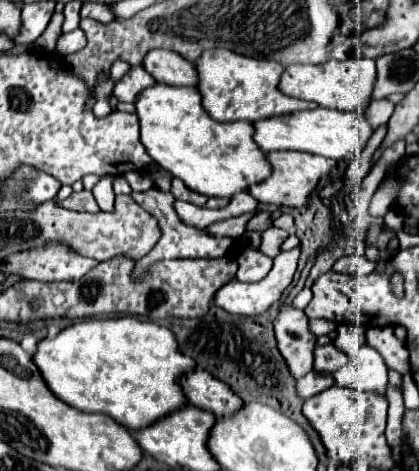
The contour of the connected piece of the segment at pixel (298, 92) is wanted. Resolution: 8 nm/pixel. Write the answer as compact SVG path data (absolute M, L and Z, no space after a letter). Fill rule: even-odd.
M349 57L349 60L343 60L343 62L339 62L339 60L329 60L329 62L325 62L325 64L317 64L317 66L301 66L301 64L293 64L293 66L285 66L285 70L283 70L283 74L281 74L281 82L279 82L279 90L285 94L285 96L291 96L291 98L299 98L299 100L311 100L311 102L317 102L319 106L323 106L323 108L335 108L335 110L355 110L355 112L361 112L361 110L365 110L367 106L369 106L369 102L371 102L371 92L373 92L373 82L375 82L375 62L373 60L369 60L369 58L361 58L361 60L357 60L357 58Z

